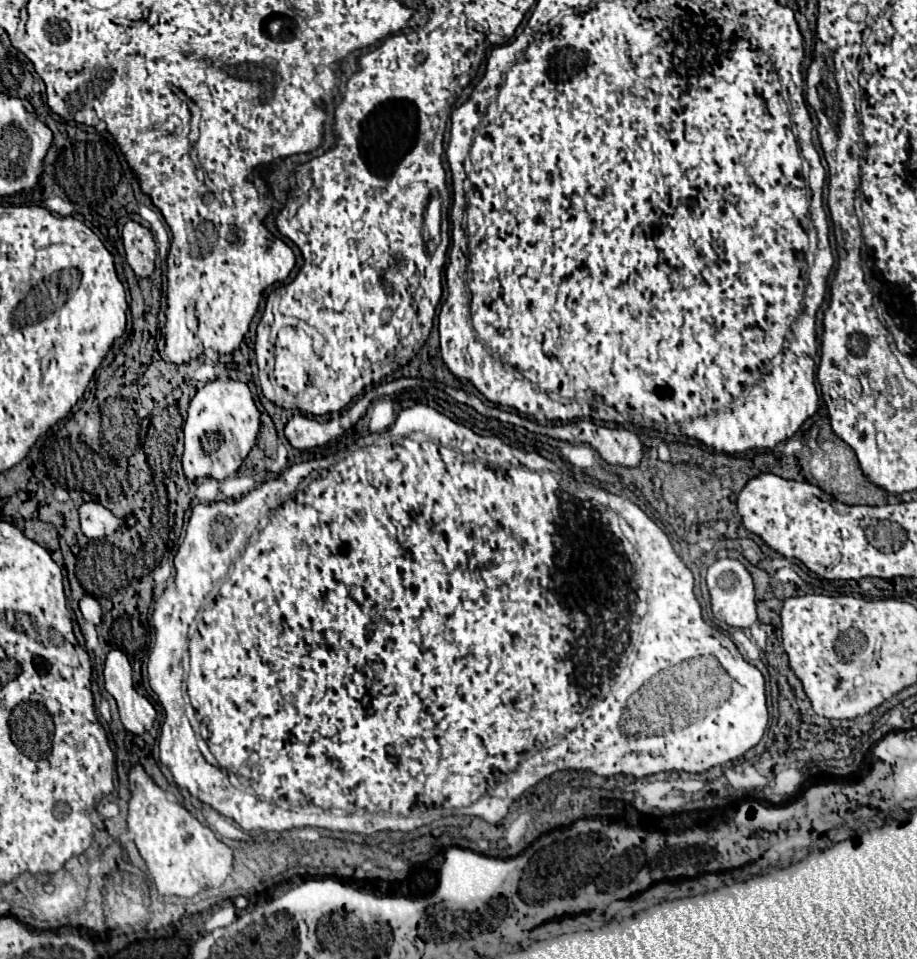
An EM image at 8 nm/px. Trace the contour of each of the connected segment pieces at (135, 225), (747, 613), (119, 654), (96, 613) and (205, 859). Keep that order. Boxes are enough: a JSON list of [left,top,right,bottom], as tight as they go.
[[122,222,156,278],[706,558,756,628],[104,650,156,734],[80,596,102,624],[128,764,232,898]]

